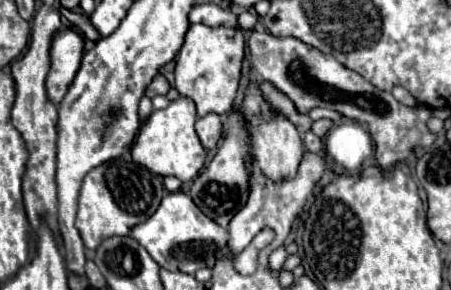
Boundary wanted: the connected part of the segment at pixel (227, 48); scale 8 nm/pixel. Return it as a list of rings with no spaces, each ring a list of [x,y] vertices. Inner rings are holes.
[[[192,24],[176,56],[174,88],[182,96],[194,100],[200,118],[210,112],[224,116],[234,104],[242,74],[242,62],[244,62],[244,34],[240,28],[224,26],[210,28],[204,24]]]

